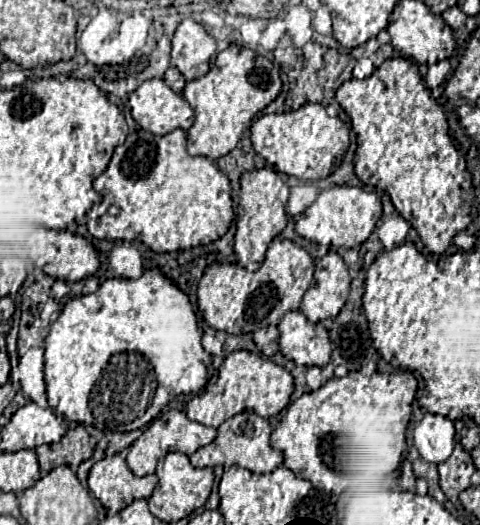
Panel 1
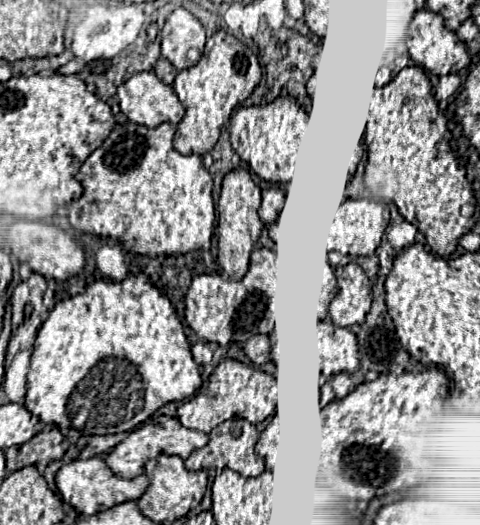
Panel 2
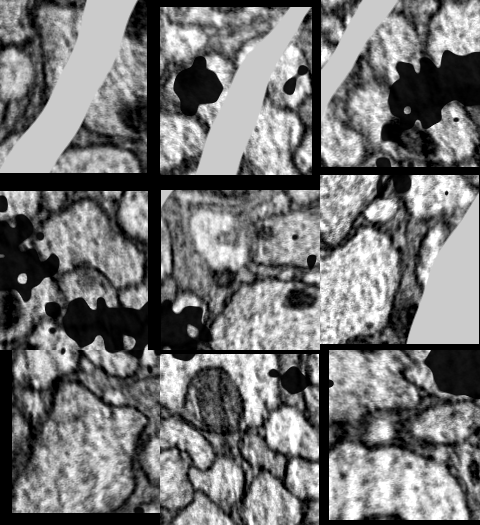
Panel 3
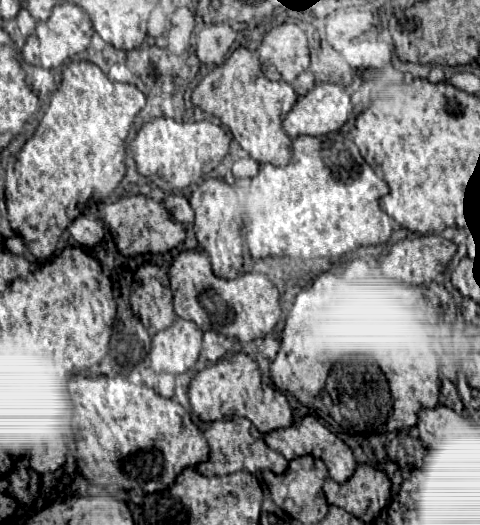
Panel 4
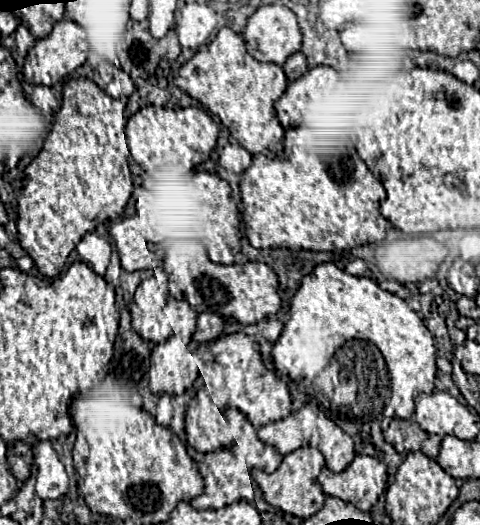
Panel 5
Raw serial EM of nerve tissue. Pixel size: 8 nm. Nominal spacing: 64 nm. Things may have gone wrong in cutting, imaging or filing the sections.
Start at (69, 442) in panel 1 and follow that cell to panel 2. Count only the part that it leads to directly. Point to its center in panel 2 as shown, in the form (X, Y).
(45, 448)

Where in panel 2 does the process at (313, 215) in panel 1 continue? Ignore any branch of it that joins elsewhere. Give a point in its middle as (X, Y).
(355, 228)

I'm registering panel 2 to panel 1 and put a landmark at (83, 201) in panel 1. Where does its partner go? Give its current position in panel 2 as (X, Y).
(62, 190)

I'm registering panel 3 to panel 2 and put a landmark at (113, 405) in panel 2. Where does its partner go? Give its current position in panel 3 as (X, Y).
(209, 407)

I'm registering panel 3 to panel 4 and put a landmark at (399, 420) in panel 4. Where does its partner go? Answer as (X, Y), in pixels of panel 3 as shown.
(249, 422)

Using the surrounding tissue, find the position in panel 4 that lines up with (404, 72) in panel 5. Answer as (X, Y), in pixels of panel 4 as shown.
(405, 85)

